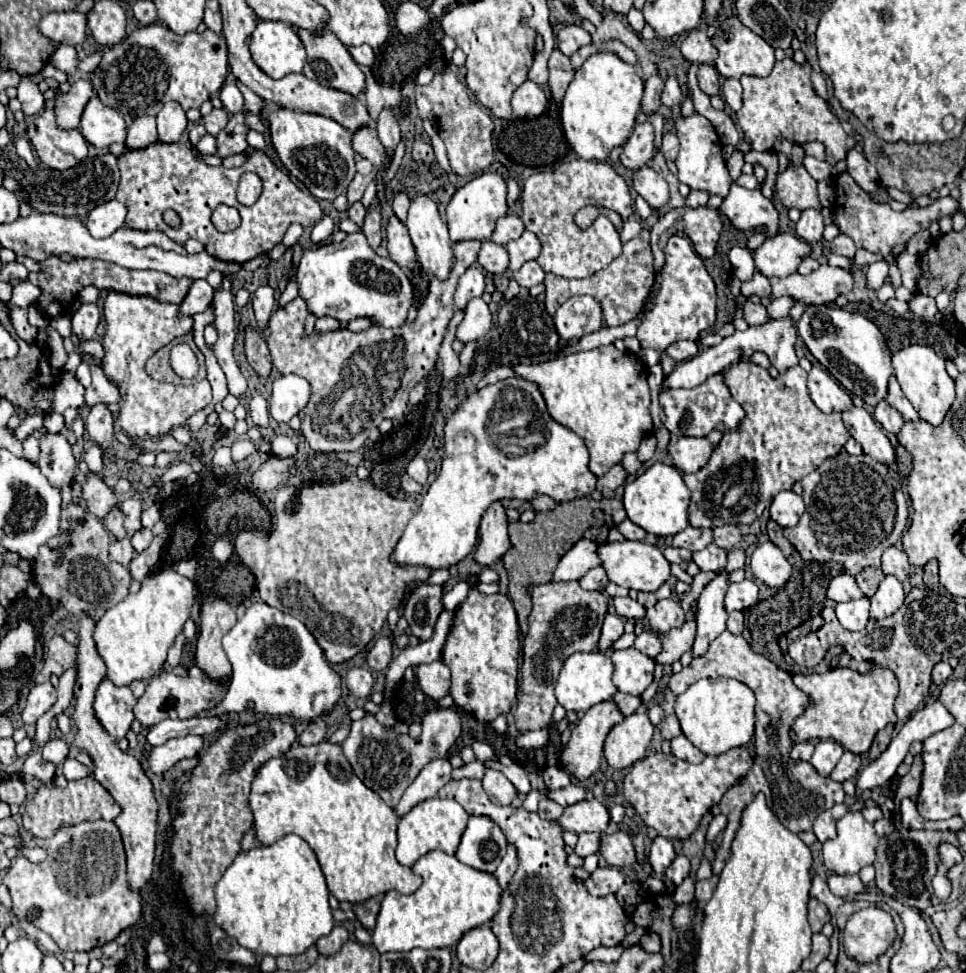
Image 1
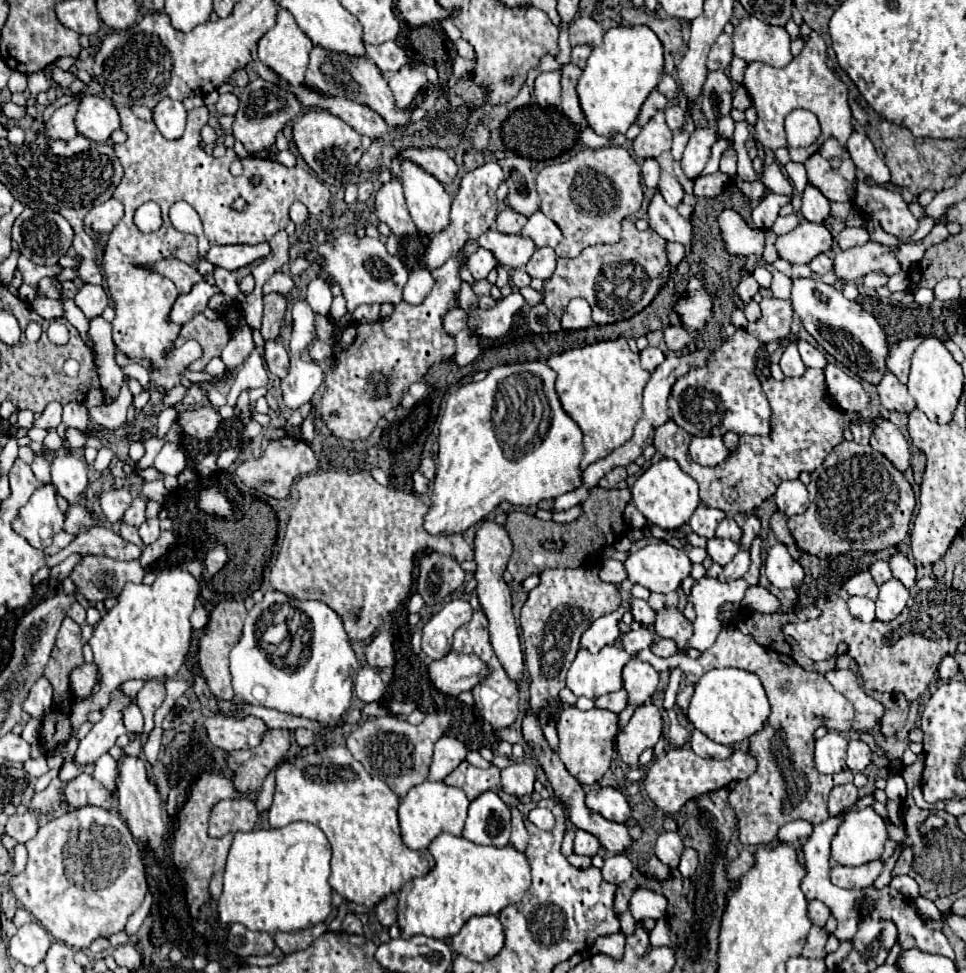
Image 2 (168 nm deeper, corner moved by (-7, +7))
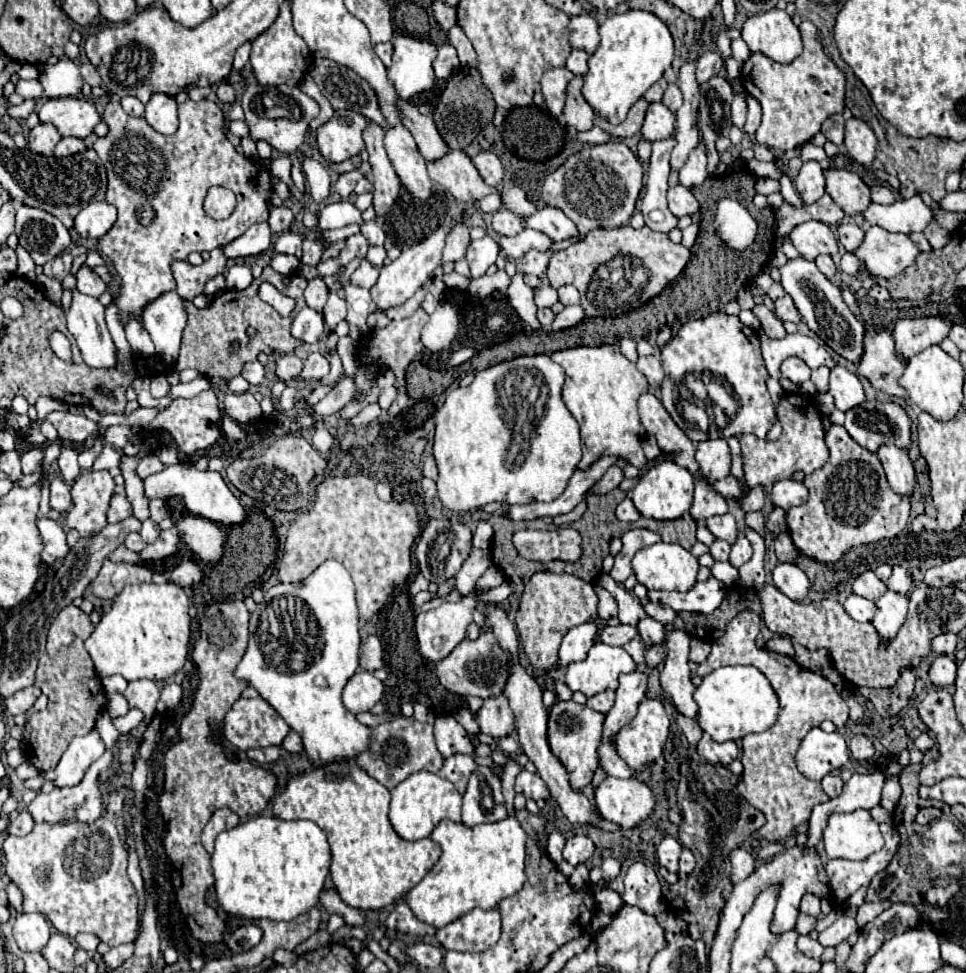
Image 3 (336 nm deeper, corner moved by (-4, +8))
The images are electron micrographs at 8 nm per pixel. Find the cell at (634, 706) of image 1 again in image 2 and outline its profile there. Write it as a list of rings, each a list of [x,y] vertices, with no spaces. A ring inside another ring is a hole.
[[[617,690],[617,692],[605,694],[605,696],[601,696],[601,698],[595,700],[595,706],[619,714],[627,706],[627,692],[625,690]]]

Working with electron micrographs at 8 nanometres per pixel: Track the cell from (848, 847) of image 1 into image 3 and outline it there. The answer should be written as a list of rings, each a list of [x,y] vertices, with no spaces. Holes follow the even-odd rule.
[[[866,809],[830,815],[822,841],[828,859],[864,861],[884,847],[878,823]]]

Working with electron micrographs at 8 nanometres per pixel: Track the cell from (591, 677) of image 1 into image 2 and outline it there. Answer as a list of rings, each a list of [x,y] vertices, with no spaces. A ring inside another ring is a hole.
[[[615,644],[601,648],[597,654],[581,648],[567,672],[567,688],[575,696],[587,696],[591,700],[607,692],[617,692],[623,688],[621,670],[627,660],[631,656]]]

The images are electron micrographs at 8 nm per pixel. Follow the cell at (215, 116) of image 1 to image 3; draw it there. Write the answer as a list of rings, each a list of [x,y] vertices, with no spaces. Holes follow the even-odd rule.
[[[220,83],[216,89],[216,95],[218,95],[220,103],[234,103],[236,101],[236,93],[234,93],[232,85],[228,85],[228,83]]]

